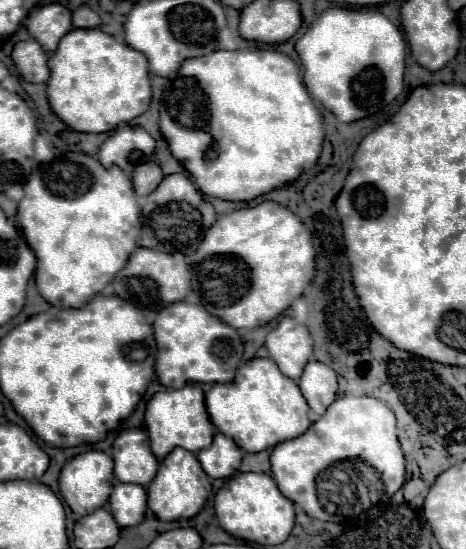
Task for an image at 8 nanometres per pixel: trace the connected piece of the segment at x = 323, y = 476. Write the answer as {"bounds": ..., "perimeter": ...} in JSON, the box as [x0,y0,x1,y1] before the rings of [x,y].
{"bounds":[271,396,405,522],"perimeter":[[[341,396],[305,434],[273,448],[271,472],[279,490],[311,518],[327,522],[357,518],[371,506],[389,502],[405,482],[395,414],[377,398]]]}

